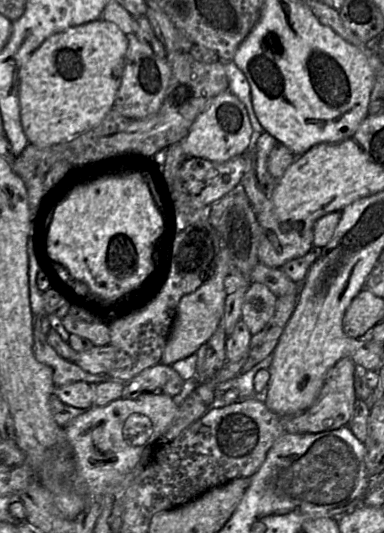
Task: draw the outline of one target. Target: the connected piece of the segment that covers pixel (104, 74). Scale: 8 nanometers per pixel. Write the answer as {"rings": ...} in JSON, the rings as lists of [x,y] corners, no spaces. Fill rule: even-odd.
{"rings":[[[103,19],[71,27],[46,39],[20,72],[20,118],[29,143],[56,145],[100,124],[114,108],[127,48],[127,36],[114,23]]]}

